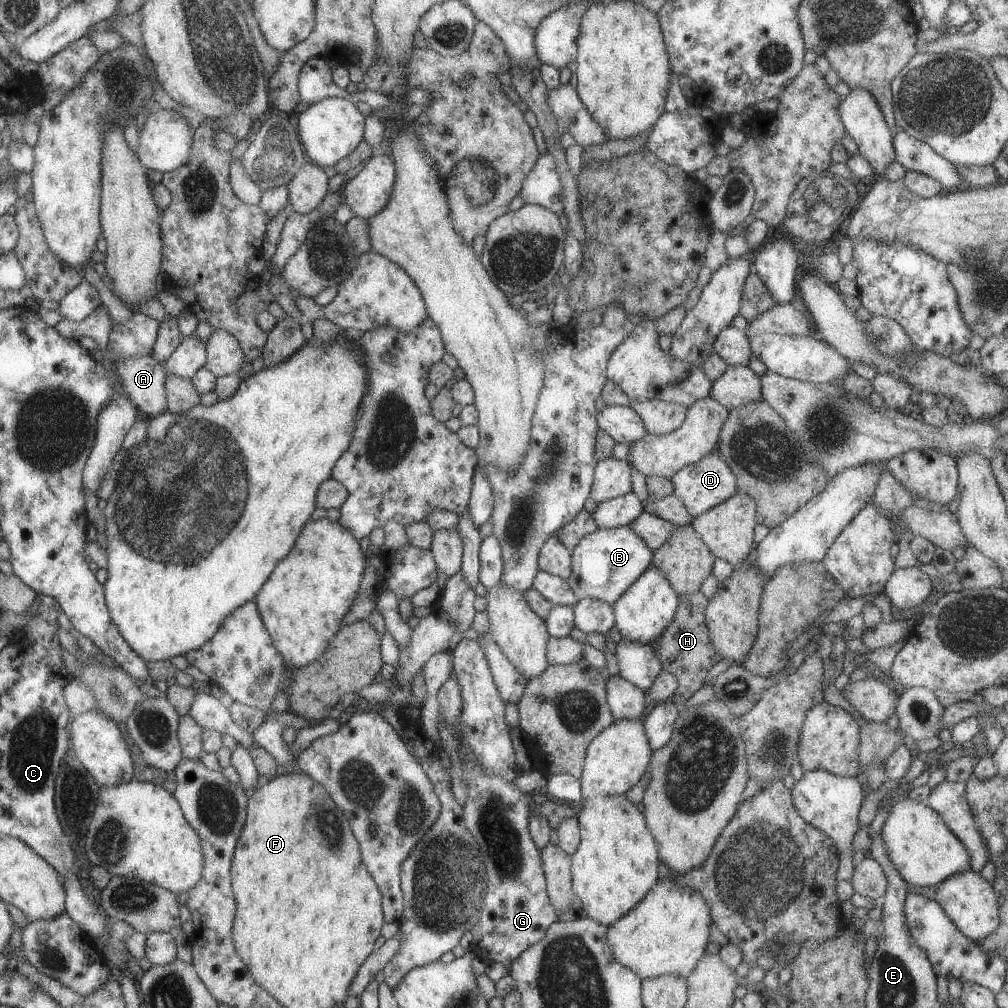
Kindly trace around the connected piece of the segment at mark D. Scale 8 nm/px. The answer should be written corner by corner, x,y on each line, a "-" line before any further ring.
719,452
707,453
695,464
682,466
669,480
672,482
672,494
679,497
680,502
683,503
685,510
692,519
727,500
737,491
735,475
723,462

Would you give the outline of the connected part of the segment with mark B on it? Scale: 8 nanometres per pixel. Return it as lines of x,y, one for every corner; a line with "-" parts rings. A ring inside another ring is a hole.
628,526
612,529
596,528
592,533
583,536
571,551
572,572
566,578
568,587
578,600
589,597
610,605
652,562
652,552

